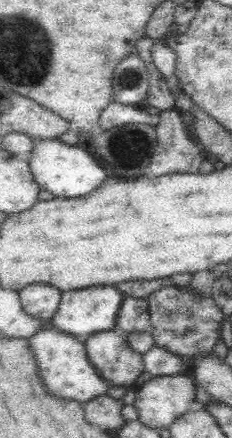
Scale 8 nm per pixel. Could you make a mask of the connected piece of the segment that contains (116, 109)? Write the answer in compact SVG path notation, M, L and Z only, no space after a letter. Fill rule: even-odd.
M111 101L102 110L98 127L99 131L108 131L115 127L137 123L152 123L156 125L157 116L151 117L139 107Z

